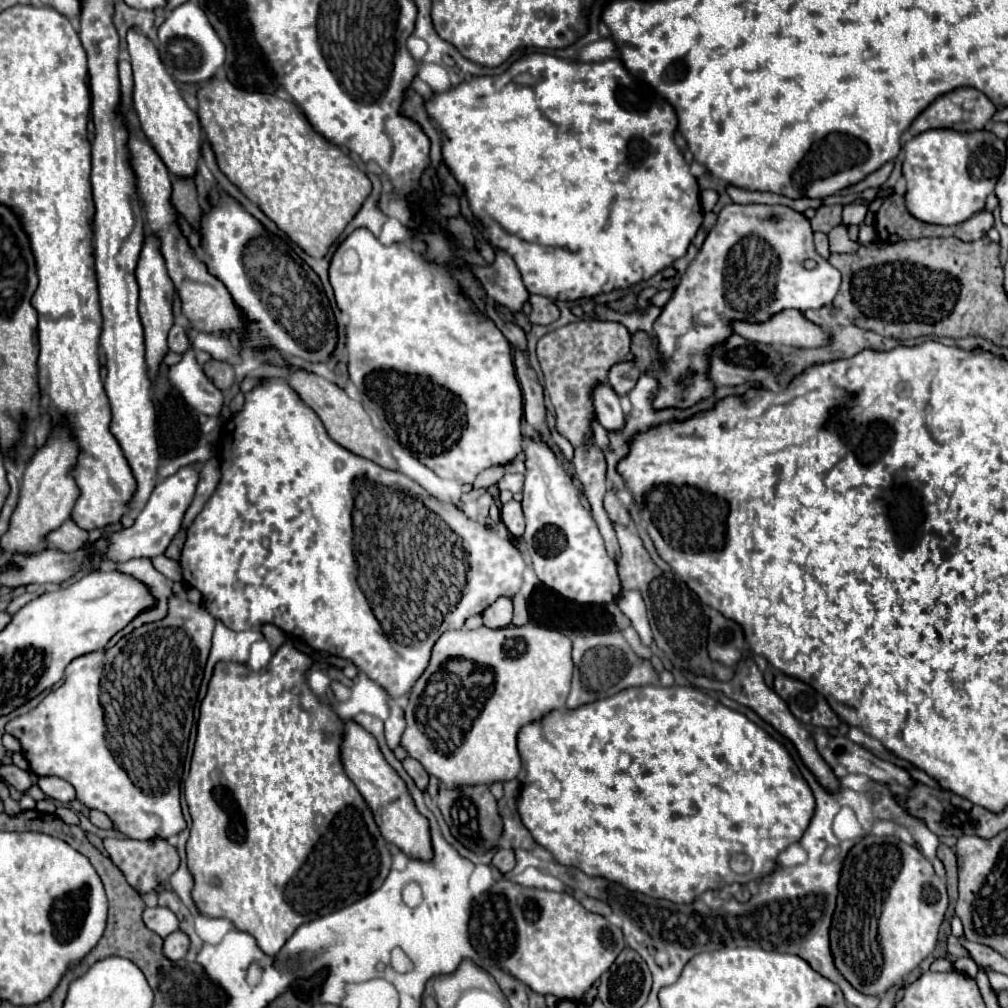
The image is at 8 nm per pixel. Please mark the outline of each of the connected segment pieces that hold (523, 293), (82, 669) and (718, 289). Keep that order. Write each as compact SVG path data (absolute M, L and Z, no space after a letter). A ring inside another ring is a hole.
M497 251L497 259L493 265L469 267L469 269L471 271L477 269L475 277L479 279L487 295L513 313L521 311L523 303L529 299L529 291L521 281L521 273L515 261L507 253Z
M169 597L169 613L163 617L163 621L145 623L143 627L139 627L139 629L131 631L129 635L125 635L123 639L119 639L117 645L113 645L111 649L105 649L105 653L103 651L93 651L93 653L87 653L87 655L81 655L81 657L73 659L67 665L67 669L65 669L63 685L59 689L53 689L33 711L29 711L29 713L9 721L5 731L21 741L23 755L29 761L31 771L35 771L39 777L43 777L43 775L57 775L57 777L69 781L77 789L77 799L81 803L85 803L89 809L99 809L99 811L107 813L109 819L115 823L117 831L125 833L131 839L141 839L141 841L155 839L155 837L169 839L171 835L177 835L177 833L181 833L185 829L185 819L183 819L181 805L179 805L179 795L181 795L179 793L179 783L181 783L181 777L183 777L185 761L191 759L191 755L193 755L193 749L189 745L189 723L195 721L197 711L199 711L199 687L201 687L201 679L203 679L203 667L205 667L207 655L209 655L209 649L211 649L213 627L215 627L215 619L207 613L207 609L203 605L195 605L195 603L187 605L187 599Z
M725 205L719 213L715 227L709 231L705 243L701 245L697 257L689 263L687 271L681 275L679 285L675 287L671 299L663 307L661 315L653 323L657 337L657 351L661 369L657 371L657 391L653 395L653 409L689 409L701 399L707 399L715 393L715 385L709 377L711 367L711 349L725 343L733 335L733 321L745 323L763 323L773 315L785 309L821 309L829 305L841 285L841 273L823 259L813 247L813 231L809 219L803 213L793 211L785 205ZM777 215L779 221L773 223L771 217ZM815 259L815 269L805 269L803 261Z

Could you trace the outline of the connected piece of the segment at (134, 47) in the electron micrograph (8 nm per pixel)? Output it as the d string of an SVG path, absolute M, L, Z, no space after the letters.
M129 29L125 41L133 67L133 111L139 119L141 131L173 175L193 177L197 171L197 159L201 155L199 117L187 107L175 81L171 75L167 75L167 69L163 67L153 41L137 29Z

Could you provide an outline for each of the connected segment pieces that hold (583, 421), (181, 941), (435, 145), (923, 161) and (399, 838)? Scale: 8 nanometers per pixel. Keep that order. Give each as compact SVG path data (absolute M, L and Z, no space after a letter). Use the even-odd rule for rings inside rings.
M575 321L555 331L545 333L537 343L537 359L545 377L545 389L555 407L555 429L573 445L575 455L575 471L577 479L585 485L585 497L591 503L591 515L599 525L599 531L605 539L607 553L613 559L619 559L619 543L615 539L615 529L611 527L611 519L603 509L603 495L607 491L607 461L599 447L591 445L591 419L595 417L593 407L593 387L609 381L609 369L617 363L629 361L633 363L631 353L631 333L621 323L611 321Z
M173 931L171 935L165 937L163 951L165 951L165 955L167 955L169 959L175 959L175 961L177 961L177 959L183 959L183 957L187 955L189 945L191 945L191 941L189 941L189 935L187 935L187 933L183 933L183 931Z
M405 89L405 97L403 97L403 103L399 107L399 113L411 121L415 121L423 133L429 137L431 141L431 163L429 167L433 169L439 169L439 163L441 163L441 133L437 131L437 127L429 121L427 113L425 113L425 107L423 107L423 99L419 93L415 93L413 89Z
M929 129L913 137L903 145L905 161L903 161L903 175L907 179L907 209L919 221L933 223L933 225L957 225L967 221L973 213L979 213L985 207L985 199L993 193L999 175L1005 167L1005 141L999 139L995 133L981 129L981 131L953 131L953 129Z
M347 721L345 729L347 729L347 735L345 735L345 741L341 747L345 773L355 783L355 787L359 789L359 793L363 795L367 805L371 807L375 821L381 829L381 835L385 837L385 841L397 845L407 857L419 859L419 861L431 861L433 859L433 845L431 845L429 821L427 821L427 817L423 817L417 811L405 781L387 763L387 759L383 757L373 735L369 735L363 727L359 727L353 721Z

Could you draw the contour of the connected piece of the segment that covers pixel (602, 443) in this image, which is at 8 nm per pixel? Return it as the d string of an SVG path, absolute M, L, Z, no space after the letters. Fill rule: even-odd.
M593 421L593 435L595 435L595 443L603 449L609 449L609 439L607 439L607 431L601 427L601 423Z

